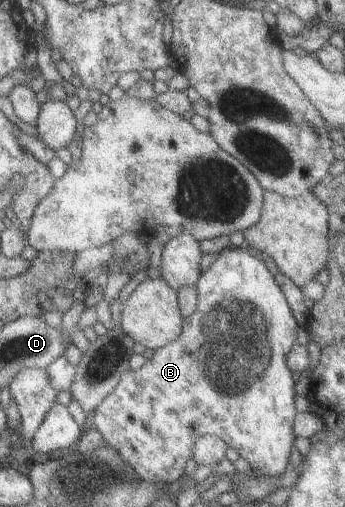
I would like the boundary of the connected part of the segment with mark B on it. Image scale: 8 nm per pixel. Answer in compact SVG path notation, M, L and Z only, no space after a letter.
M232 245L218 253L218 257L208 266L208 269L199 275L198 283L195 286L197 287L196 311L184 319L180 335L174 341L154 350L152 357L147 359L142 367L136 370L129 369L116 385L116 389L90 413L88 426L96 429L104 437L104 441L130 463L140 479L150 483L176 482L182 475L185 475L184 468L186 461L191 458L194 442L206 434L217 435L230 449L236 449L240 457L250 463L251 474L264 477L282 475L288 466L290 451L292 451L292 445L294 445L296 438L293 432L293 421L297 414L294 406L294 399L296 399L295 383L292 378L292 371L286 363L286 354L297 341L299 329L299 325L286 301L286 296L260 257L256 257L250 249Z

